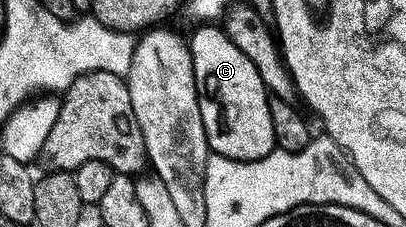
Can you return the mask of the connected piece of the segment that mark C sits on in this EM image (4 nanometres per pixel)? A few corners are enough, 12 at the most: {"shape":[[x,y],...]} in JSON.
{"shape":[[218,26],[188,43],[213,155],[275,151],[270,93]]}

